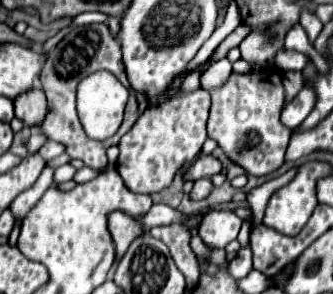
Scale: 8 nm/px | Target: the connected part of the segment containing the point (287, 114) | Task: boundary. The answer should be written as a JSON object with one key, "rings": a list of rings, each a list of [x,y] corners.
{"rings":[[[303,87],[299,95],[295,95],[295,99],[291,99],[291,103],[285,105],[281,113],[281,123],[287,125],[289,129],[299,127],[311,113],[313,105],[315,105],[315,93],[311,91],[311,87]]]}

